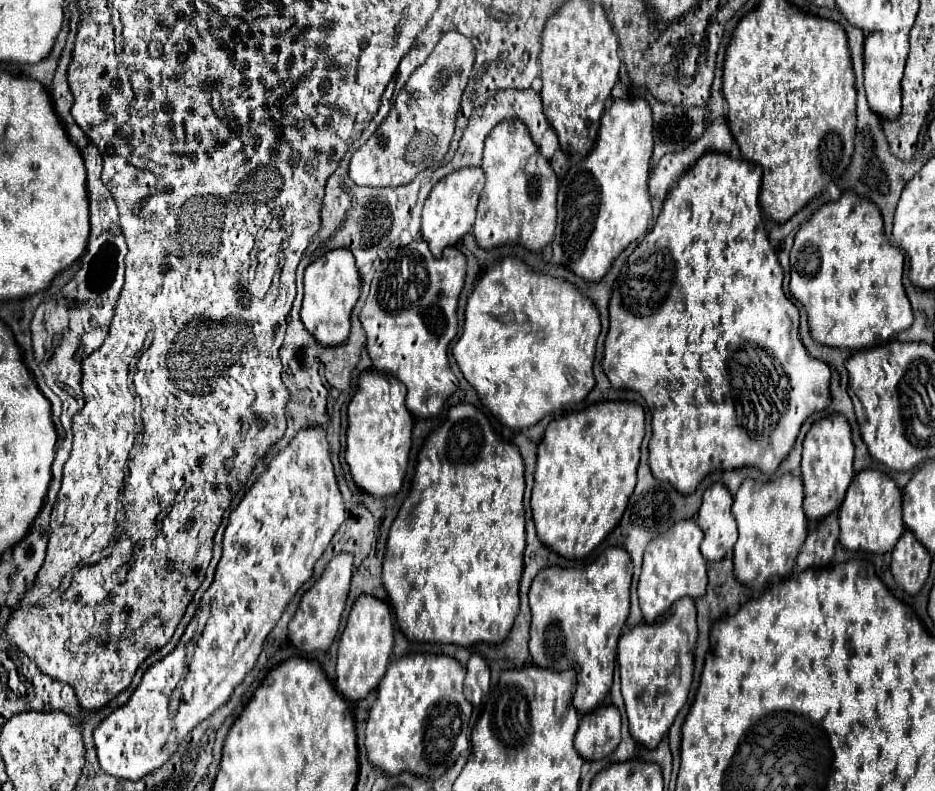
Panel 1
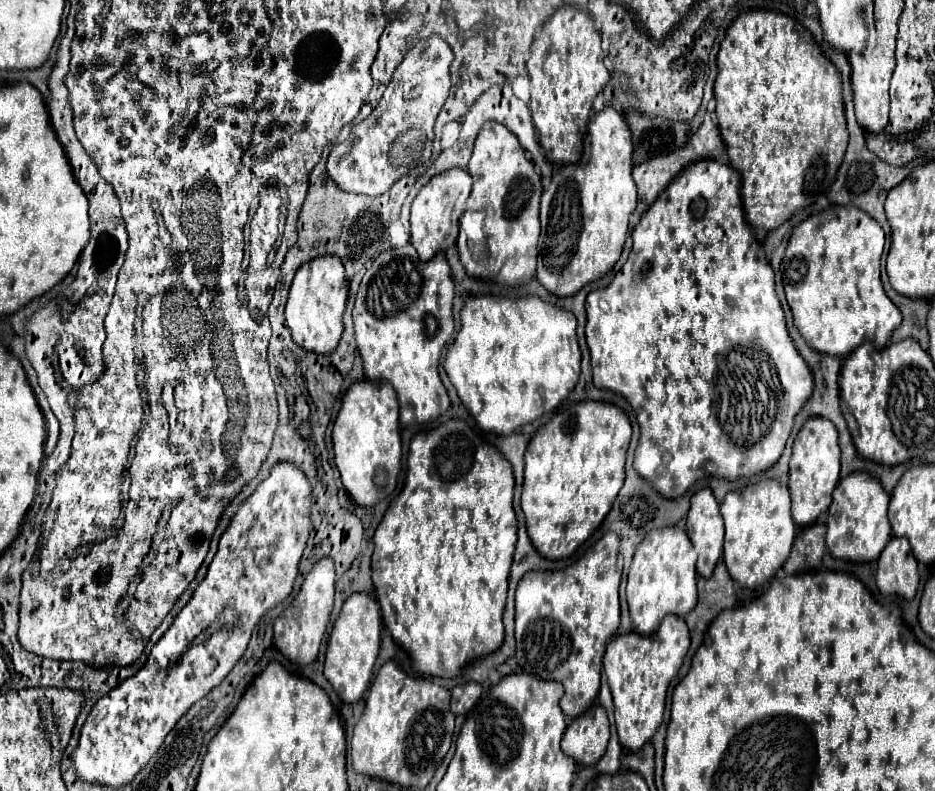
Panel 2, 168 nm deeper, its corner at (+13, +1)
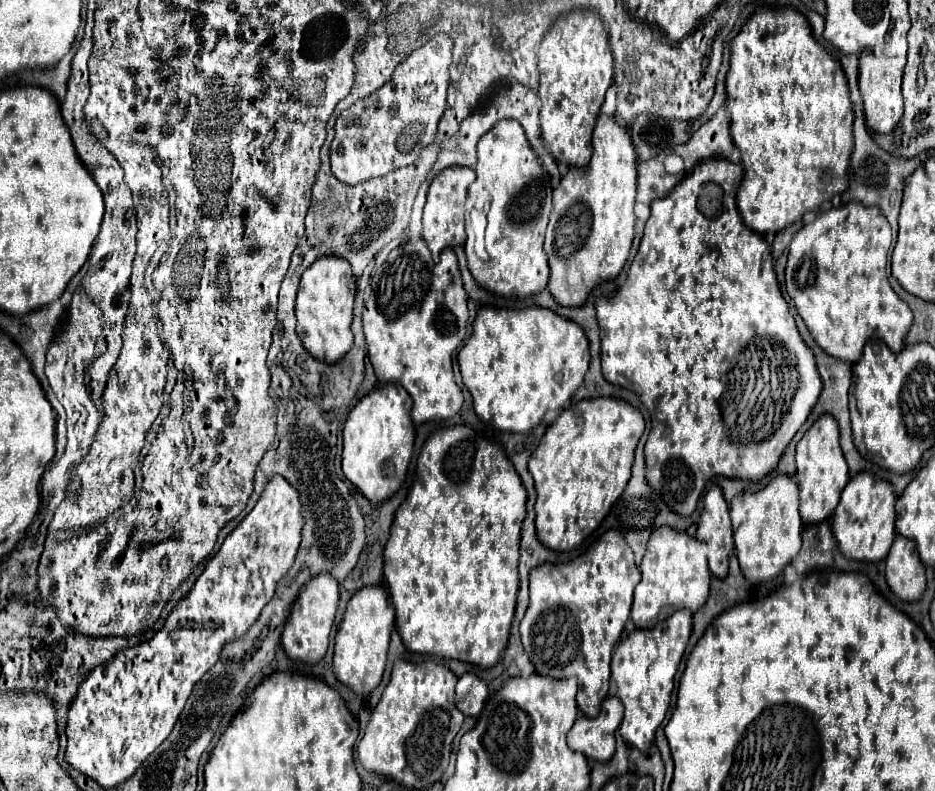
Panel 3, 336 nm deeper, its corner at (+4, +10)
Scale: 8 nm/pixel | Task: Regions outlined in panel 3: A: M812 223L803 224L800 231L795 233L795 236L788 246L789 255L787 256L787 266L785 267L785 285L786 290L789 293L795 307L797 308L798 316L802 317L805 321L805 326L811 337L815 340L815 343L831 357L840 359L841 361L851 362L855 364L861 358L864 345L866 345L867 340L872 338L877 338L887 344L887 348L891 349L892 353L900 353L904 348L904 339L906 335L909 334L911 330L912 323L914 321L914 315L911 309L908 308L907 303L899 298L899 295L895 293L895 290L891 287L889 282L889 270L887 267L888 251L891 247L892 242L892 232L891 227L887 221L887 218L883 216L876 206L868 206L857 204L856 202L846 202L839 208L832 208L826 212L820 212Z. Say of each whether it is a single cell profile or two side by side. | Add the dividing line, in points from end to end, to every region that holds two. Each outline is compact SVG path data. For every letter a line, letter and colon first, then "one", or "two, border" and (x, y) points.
A: one

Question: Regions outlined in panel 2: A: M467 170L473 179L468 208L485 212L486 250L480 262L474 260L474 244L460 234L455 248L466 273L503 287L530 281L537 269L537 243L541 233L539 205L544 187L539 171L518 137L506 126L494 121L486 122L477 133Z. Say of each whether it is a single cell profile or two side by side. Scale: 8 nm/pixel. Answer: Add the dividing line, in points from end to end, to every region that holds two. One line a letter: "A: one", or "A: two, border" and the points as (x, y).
A: one

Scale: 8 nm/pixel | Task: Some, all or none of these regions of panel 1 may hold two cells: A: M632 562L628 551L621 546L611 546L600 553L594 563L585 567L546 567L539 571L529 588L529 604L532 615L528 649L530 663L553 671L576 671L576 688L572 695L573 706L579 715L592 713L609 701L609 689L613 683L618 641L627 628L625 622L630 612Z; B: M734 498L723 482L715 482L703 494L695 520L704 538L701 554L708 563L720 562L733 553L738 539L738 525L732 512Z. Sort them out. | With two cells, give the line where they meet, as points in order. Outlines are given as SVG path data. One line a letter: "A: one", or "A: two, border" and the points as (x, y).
A: one
B: one

